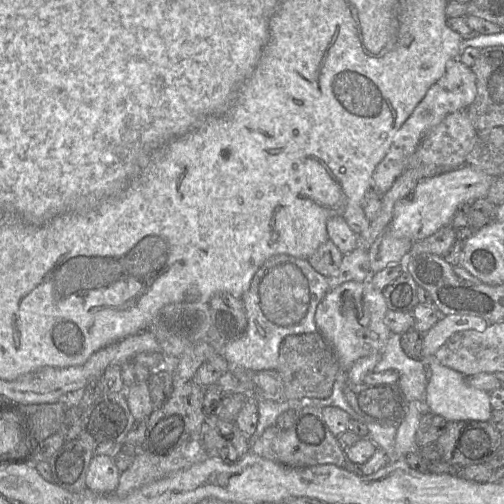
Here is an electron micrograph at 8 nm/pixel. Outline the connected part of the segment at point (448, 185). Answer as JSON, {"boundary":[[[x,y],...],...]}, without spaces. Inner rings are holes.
{"boundary":[[[464,165],[423,179],[407,197],[395,203],[393,216],[386,230],[395,238],[408,238],[413,242],[424,239],[442,227],[450,226],[453,216],[460,208],[477,199],[487,197],[495,178],[497,177]]]}

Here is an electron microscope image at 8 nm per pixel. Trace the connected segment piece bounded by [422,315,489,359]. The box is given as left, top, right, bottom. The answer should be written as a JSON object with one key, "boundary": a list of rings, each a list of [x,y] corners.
{"boundary":[[[446,315],[425,333],[422,346],[422,359],[433,356],[436,351],[455,333],[476,330],[483,331],[489,323],[480,318],[468,315]]]}

